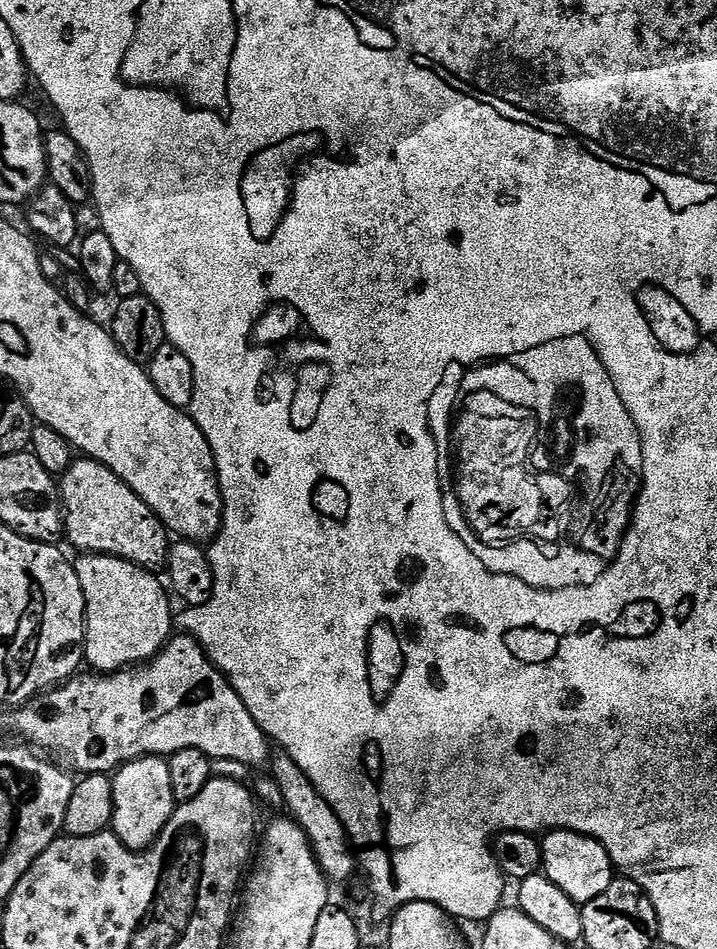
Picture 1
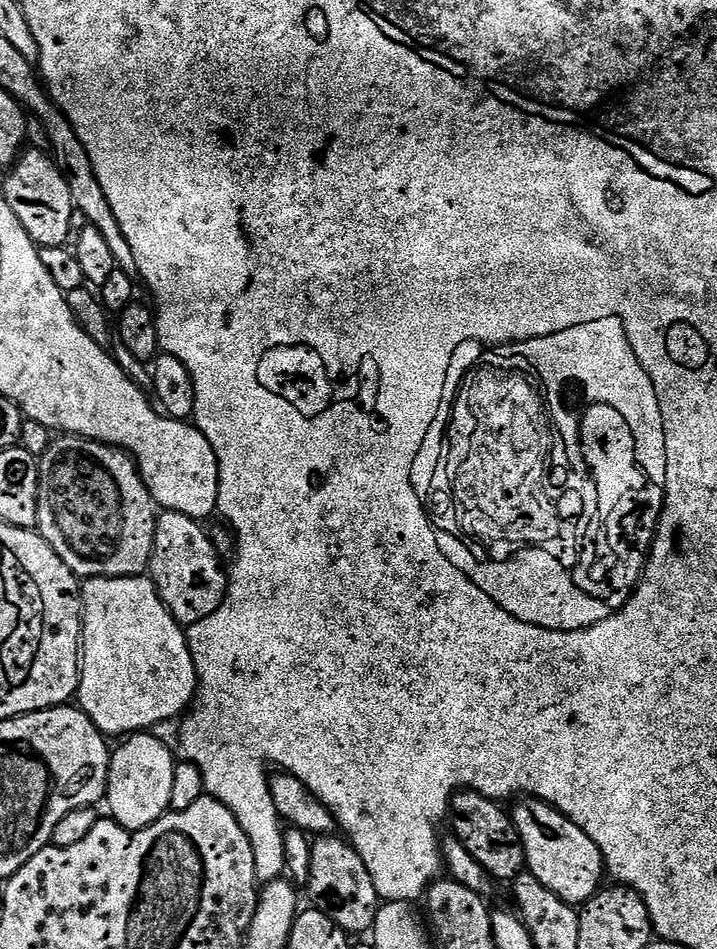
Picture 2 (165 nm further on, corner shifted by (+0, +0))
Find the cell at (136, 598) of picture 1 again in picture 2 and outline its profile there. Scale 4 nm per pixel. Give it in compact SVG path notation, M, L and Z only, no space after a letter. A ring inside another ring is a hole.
M147 575L142 576L94 576L85 579L82 584L82 663L80 666L80 690L78 706L92 719L105 737L127 737L129 734L140 734L152 730L155 724L164 724L167 720L175 721L183 717L191 709L198 696L198 677L194 658L190 654L190 646L185 629L174 619L172 612L162 602L156 589L156 583Z

